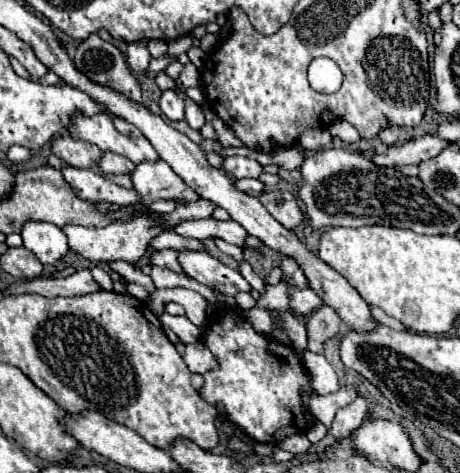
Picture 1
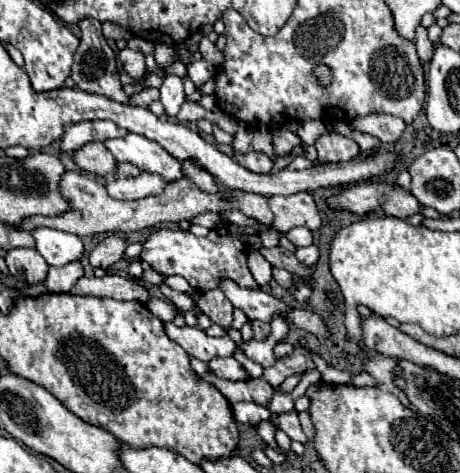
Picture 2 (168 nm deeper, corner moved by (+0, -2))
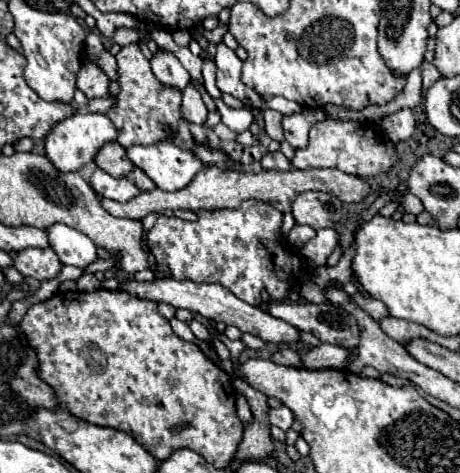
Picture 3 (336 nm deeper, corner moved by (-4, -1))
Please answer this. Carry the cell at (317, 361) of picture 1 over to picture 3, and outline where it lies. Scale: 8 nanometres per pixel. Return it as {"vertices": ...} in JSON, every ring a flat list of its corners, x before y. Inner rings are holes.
{"vertices":[[280,406,280,408,270,410,270,424,278,426,280,430,286,432,292,426,292,422,294,422,294,416,292,416,292,412,286,406]]}

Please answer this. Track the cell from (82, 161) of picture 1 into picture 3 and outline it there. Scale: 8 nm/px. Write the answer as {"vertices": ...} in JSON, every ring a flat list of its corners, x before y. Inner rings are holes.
{"vertices":[[108,142,100,148,100,152,96,154,96,166,116,178,128,176,134,168,130,158,126,156,126,150,118,142]]}

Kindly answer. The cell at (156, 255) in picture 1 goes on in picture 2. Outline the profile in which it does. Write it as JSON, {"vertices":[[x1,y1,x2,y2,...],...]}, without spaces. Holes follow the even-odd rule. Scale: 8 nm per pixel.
{"vertices":[[222,223,220,227,212,229,208,233,208,237,196,237,190,231,182,231,182,229,158,229,144,243,140,261,146,261,154,271,158,271,162,275,184,277,198,291,216,289,220,275,228,275,228,279,240,283,242,287,258,289,258,283,254,281,254,277,246,265,248,247,244,247,244,243,240,243,240,239,238,239,240,231,254,233,254,229,250,229,250,227,236,227,232,223]]}

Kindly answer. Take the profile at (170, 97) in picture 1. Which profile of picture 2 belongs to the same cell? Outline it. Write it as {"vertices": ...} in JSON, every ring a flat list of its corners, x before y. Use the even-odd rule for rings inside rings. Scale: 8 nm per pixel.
{"vertices":[[164,75,164,83,160,87,160,101,168,117,176,117,182,103,186,101,186,93,182,87,182,79,174,75]]}

